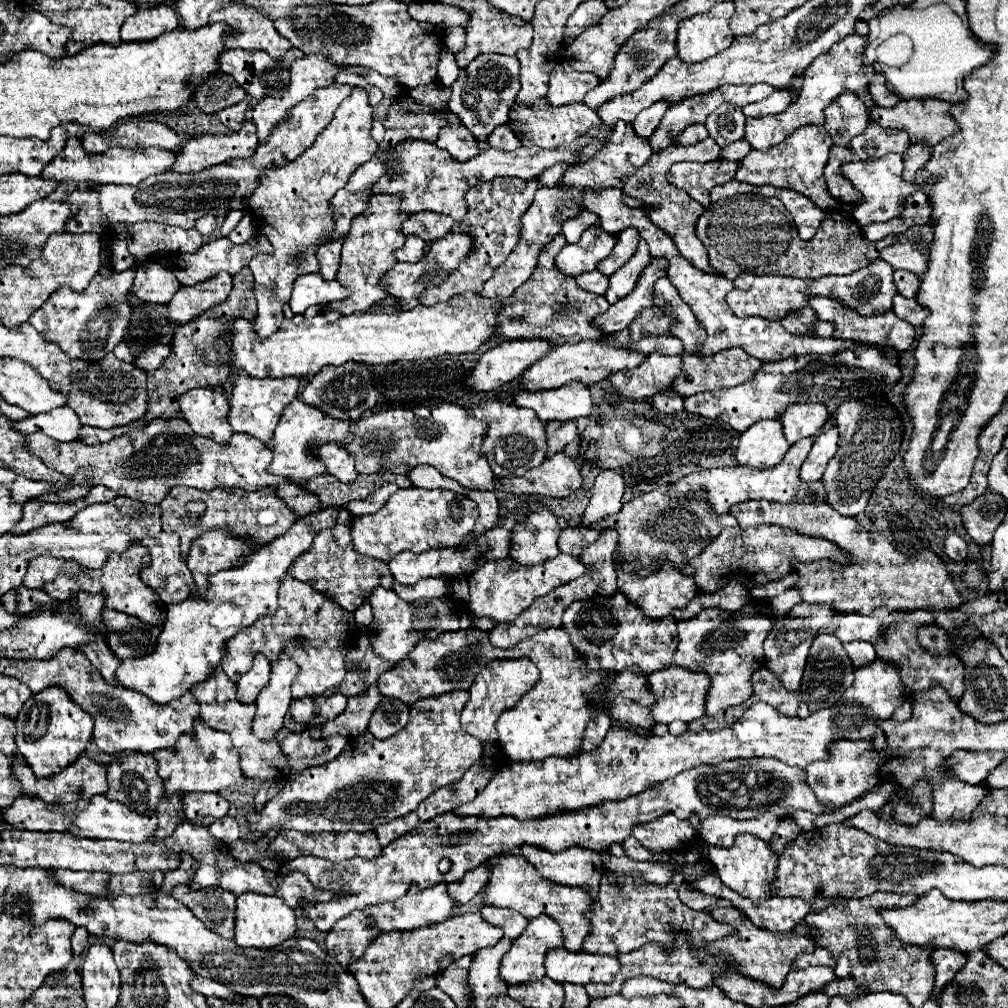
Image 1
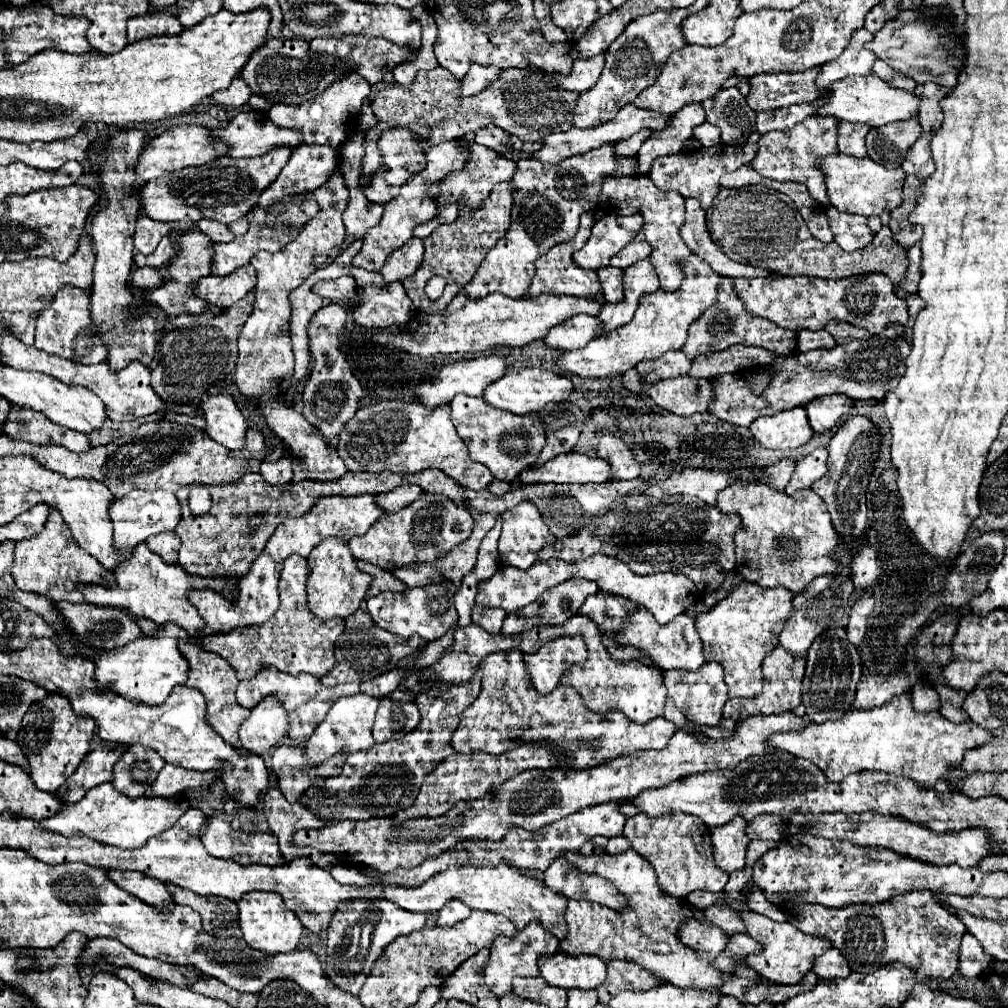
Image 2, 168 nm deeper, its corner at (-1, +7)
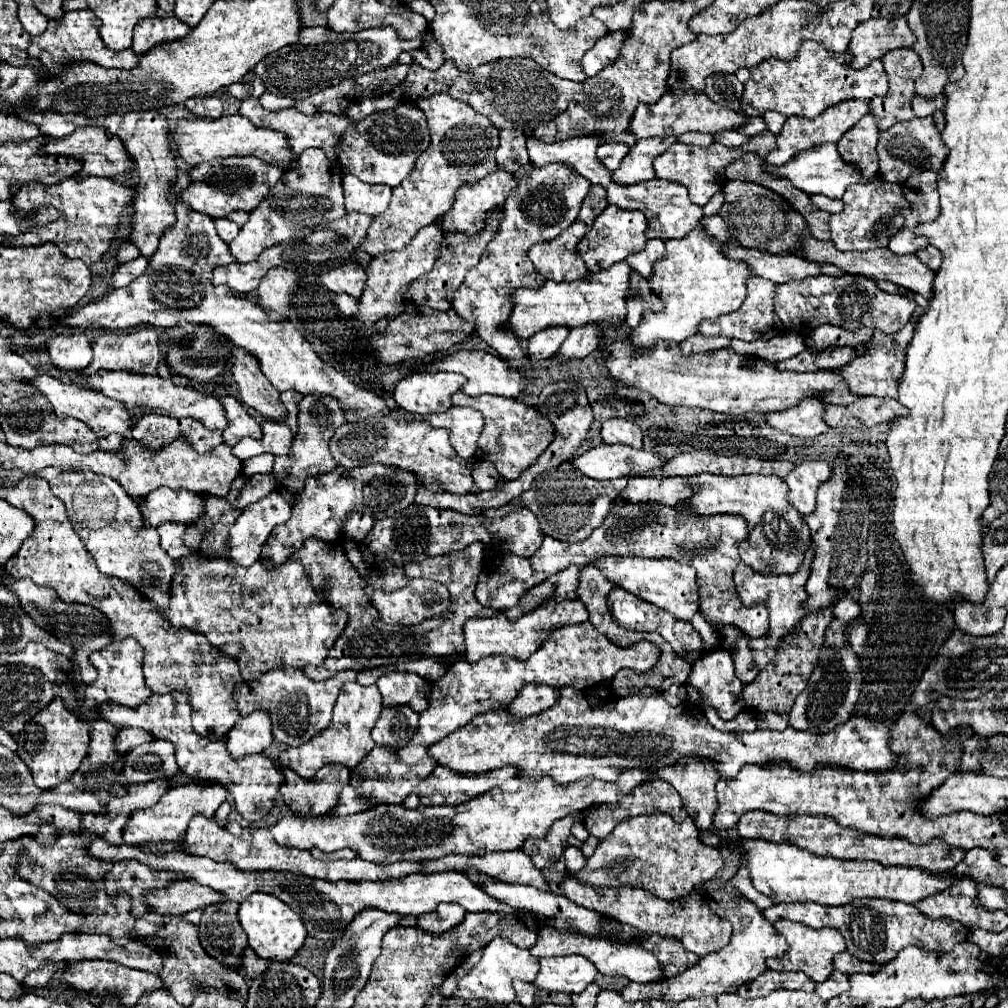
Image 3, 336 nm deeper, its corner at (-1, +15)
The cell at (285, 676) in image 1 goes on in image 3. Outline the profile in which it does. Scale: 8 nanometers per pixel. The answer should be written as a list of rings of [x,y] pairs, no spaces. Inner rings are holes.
[[[253,711],[241,717],[237,725],[227,733],[227,749],[233,757],[243,757],[251,753],[261,753],[271,745],[271,717],[267,711]]]

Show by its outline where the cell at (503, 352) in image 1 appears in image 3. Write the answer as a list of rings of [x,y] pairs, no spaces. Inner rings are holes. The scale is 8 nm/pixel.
[[[411,373],[395,387],[395,401],[409,413],[441,413],[449,409],[451,395],[461,391],[465,377],[459,373]]]

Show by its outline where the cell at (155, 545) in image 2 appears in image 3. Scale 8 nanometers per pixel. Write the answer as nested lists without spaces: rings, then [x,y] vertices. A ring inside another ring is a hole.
[[[163,523],[163,525],[157,527],[157,531],[159,531],[159,537],[161,537],[161,549],[169,557],[179,559],[179,557],[191,555],[189,549],[185,549],[185,543],[183,543],[185,527],[181,523]]]

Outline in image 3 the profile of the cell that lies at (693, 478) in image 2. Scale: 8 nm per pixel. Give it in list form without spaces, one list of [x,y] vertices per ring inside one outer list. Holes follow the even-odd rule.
[[[635,477],[623,489],[621,497],[625,501],[657,501],[665,505],[675,505],[679,499],[689,499],[699,487],[689,483],[689,477],[667,477],[667,479],[647,479]]]

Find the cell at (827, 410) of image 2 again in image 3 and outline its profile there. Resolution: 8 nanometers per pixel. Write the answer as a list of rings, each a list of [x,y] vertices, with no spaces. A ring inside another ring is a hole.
[[[861,395],[853,405],[823,403],[823,421],[829,427],[873,427],[881,421],[907,415],[907,409],[897,399]]]

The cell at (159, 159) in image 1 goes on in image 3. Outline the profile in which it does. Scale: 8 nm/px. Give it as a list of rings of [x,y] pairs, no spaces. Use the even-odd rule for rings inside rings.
[[[229,115],[229,117],[219,117],[219,119],[197,119],[197,117],[179,119],[173,129],[173,143],[175,143],[179,157],[189,165],[211,161],[213,157],[257,155],[263,161],[277,163],[277,165],[281,165],[281,169],[287,171],[287,169],[291,169],[289,161],[297,157],[295,153],[291,153],[285,135],[271,131],[271,129],[255,127],[255,125],[251,125],[251,121],[247,117],[241,117],[241,115]]]

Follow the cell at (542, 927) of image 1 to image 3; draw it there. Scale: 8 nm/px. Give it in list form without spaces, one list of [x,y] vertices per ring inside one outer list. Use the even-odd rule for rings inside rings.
[[[495,937],[483,951],[481,961],[459,981],[459,987],[455,991],[455,997],[469,999],[485,999],[491,1003],[511,1003],[515,999],[515,989],[511,985],[513,979],[521,981],[533,981],[537,977],[539,959],[529,953],[529,949],[523,949],[517,953],[515,945],[505,937]]]

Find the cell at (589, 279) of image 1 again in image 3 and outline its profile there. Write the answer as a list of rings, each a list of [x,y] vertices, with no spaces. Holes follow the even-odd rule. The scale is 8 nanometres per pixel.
[[[637,271],[631,273],[629,277],[629,287],[631,287],[631,295],[627,297],[627,325],[629,327],[637,327],[639,319],[641,319],[641,313],[645,309],[651,309],[651,311],[661,311],[663,305],[661,301],[651,293],[649,285],[647,285],[647,279],[643,275],[639,275]]]

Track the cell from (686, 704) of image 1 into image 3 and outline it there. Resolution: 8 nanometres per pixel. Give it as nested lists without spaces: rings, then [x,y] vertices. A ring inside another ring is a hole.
[[[713,649],[713,651],[707,651],[703,653],[691,667],[691,673],[689,673],[689,679],[687,679],[689,685],[693,685],[697,691],[699,691],[699,701],[697,705],[699,707],[713,707],[721,719],[729,721],[733,719],[739,711],[743,711],[743,701],[741,701],[741,689],[743,689],[743,683],[739,681],[739,677],[735,675],[733,671],[733,659],[731,655],[725,651],[725,649]]]

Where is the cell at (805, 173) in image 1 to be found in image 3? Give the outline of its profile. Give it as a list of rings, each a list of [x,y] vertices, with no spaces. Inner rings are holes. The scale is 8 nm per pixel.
[[[845,101],[845,105],[833,105],[833,109],[825,109],[825,113],[821,113],[815,119],[807,119],[807,117],[789,117],[781,129],[779,135],[775,135],[777,139],[777,149],[771,151],[765,161],[769,165],[785,165],[787,161],[791,161],[797,153],[821,145],[821,143],[837,143],[843,133],[847,129],[851,129],[865,113],[869,111],[869,103],[867,101]]]

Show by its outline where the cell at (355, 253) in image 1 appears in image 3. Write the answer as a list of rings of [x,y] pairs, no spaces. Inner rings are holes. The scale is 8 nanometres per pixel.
[[[435,93],[417,105],[427,117],[431,143],[427,151],[417,157],[411,177],[393,189],[389,209],[381,217],[375,217],[371,223],[367,239],[361,245],[363,251],[371,257],[405,247],[421,227],[431,225],[439,215],[451,209],[453,195],[463,183],[479,181],[479,177],[485,177],[485,173],[497,169],[495,149],[499,131],[487,117],[475,113],[461,101],[451,99],[447,93]]]

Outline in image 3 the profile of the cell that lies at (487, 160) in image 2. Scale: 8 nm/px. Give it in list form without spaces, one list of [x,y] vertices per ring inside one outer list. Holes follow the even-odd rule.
[[[497,167],[497,171],[489,173],[477,183],[461,185],[461,189],[455,193],[453,207],[443,217],[443,229],[479,233],[483,229],[485,213],[501,207],[513,185],[517,185],[517,181],[503,167]]]

